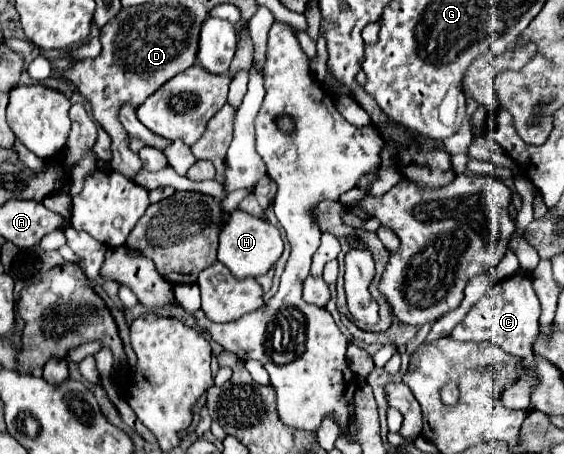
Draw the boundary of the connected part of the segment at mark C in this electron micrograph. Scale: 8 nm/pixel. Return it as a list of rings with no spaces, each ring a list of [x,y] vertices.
[[[526,273],[512,275],[508,279],[498,281],[492,289],[488,289],[486,295],[472,305],[464,321],[452,329],[450,337],[458,341],[474,341],[474,343],[492,341],[492,345],[498,345],[510,355],[522,359],[534,357],[534,341],[538,339],[540,333],[540,323],[538,323],[540,311],[542,309],[532,285],[532,277]]]

